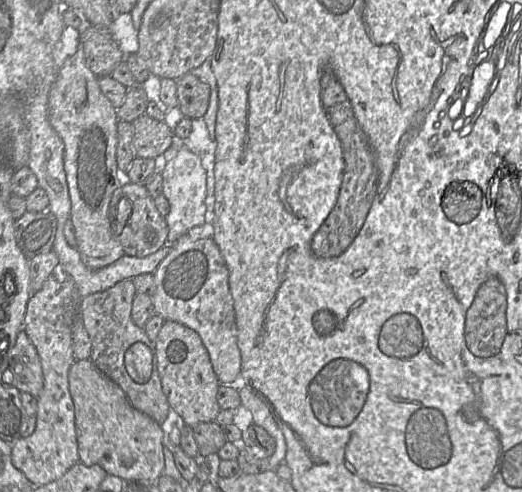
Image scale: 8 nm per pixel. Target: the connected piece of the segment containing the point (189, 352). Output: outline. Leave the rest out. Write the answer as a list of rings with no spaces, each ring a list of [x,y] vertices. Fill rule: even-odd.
[[[165,321],[158,333],[155,347],[162,390],[171,410],[179,415],[188,427],[215,421],[221,409],[217,401],[217,391],[220,386],[220,381],[213,370],[209,353],[200,336],[194,330],[183,324],[174,321]]]

